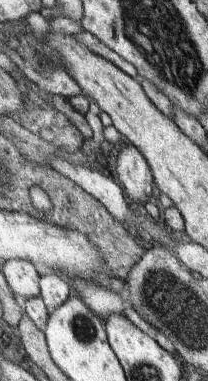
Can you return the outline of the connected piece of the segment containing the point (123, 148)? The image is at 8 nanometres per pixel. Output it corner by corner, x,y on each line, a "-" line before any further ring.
127,141
119,146
117,175
122,189
135,201
147,201
152,193
154,176
147,159
140,150

